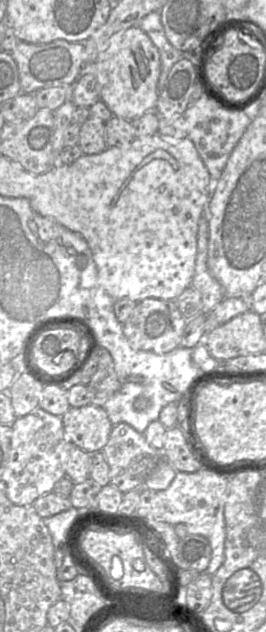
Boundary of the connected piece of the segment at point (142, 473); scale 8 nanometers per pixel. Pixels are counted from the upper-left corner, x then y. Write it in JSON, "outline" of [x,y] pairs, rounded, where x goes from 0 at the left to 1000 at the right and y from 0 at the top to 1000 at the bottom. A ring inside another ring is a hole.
{"outline":[[[474,669],[425,672],[383,717],[410,737],[410,766],[436,771],[459,780],[500,774],[534,774],[541,763],[605,726],[605,715],[556,703],[538,685],[515,684]]]}

